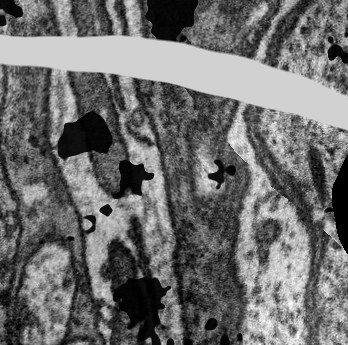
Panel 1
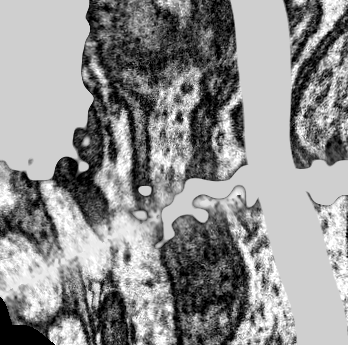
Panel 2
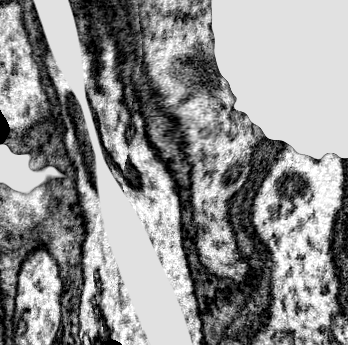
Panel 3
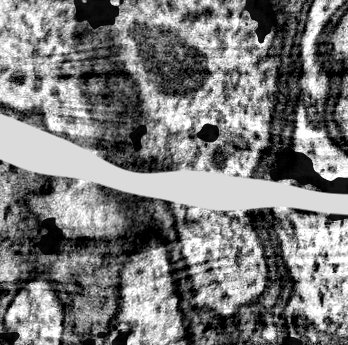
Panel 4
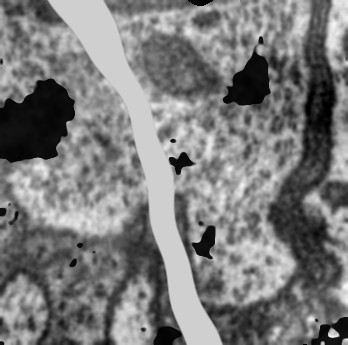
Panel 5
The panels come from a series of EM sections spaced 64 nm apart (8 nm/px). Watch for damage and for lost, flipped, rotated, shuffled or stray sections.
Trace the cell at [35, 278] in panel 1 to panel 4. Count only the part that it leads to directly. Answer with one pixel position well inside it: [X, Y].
[35, 320]

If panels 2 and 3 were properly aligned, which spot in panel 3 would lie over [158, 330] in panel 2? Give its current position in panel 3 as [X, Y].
[135, 329]

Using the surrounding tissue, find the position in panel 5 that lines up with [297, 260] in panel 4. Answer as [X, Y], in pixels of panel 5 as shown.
[316, 248]

